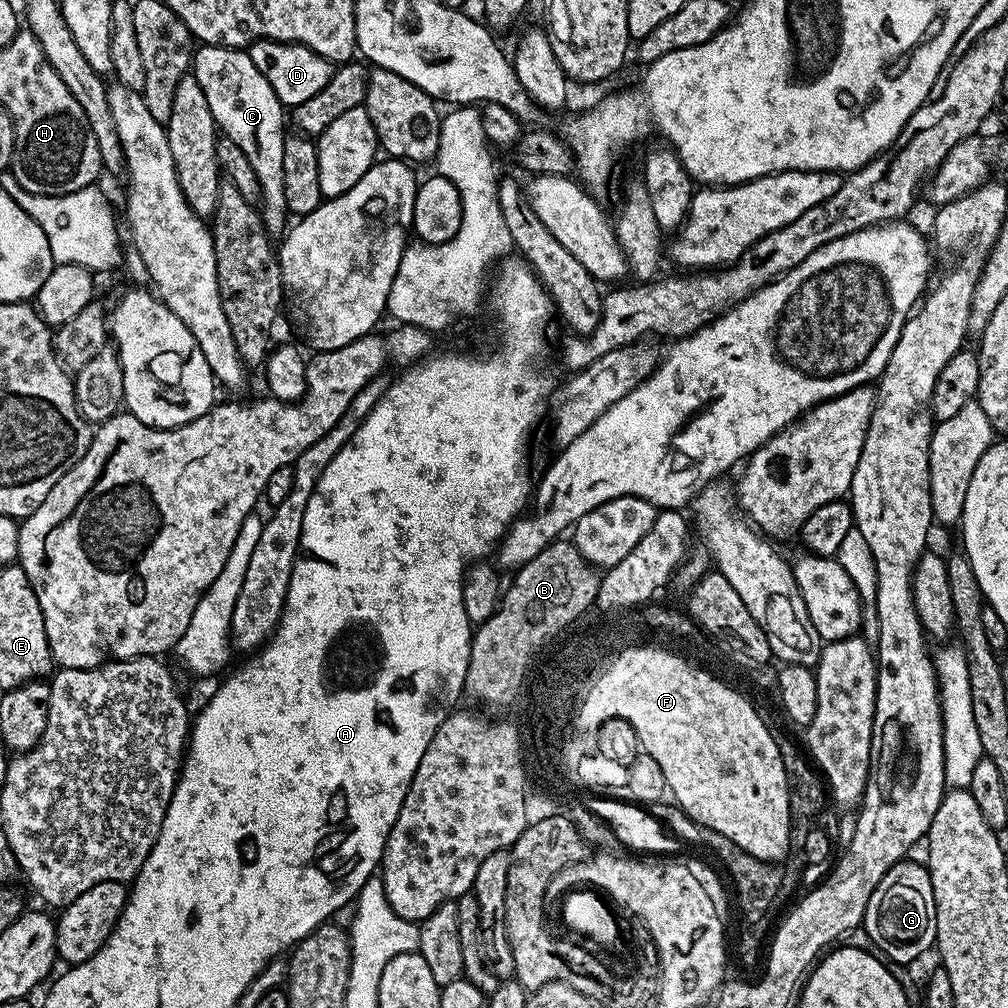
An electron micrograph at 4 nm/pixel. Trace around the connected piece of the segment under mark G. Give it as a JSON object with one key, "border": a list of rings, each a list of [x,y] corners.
{"border":[[[905,858],[886,870],[886,878],[878,882],[878,890],[870,894],[863,927],[876,946],[875,951],[893,964],[911,965],[911,960],[931,949],[936,943],[936,903],[927,867]]]}

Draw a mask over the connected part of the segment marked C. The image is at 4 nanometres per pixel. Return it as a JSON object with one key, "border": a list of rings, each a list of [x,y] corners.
{"border":[[[200,46],[194,52],[194,75],[198,86],[210,102],[210,114],[214,114],[216,127],[223,135],[238,142],[238,147],[250,158],[254,174],[258,174],[260,200],[264,226],[269,233],[283,233],[286,228],[284,216],[289,215],[286,196],[283,194],[282,154],[286,137],[284,130],[285,105],[274,94],[270,82],[262,78],[258,66],[254,66],[247,51],[238,48]]]}

